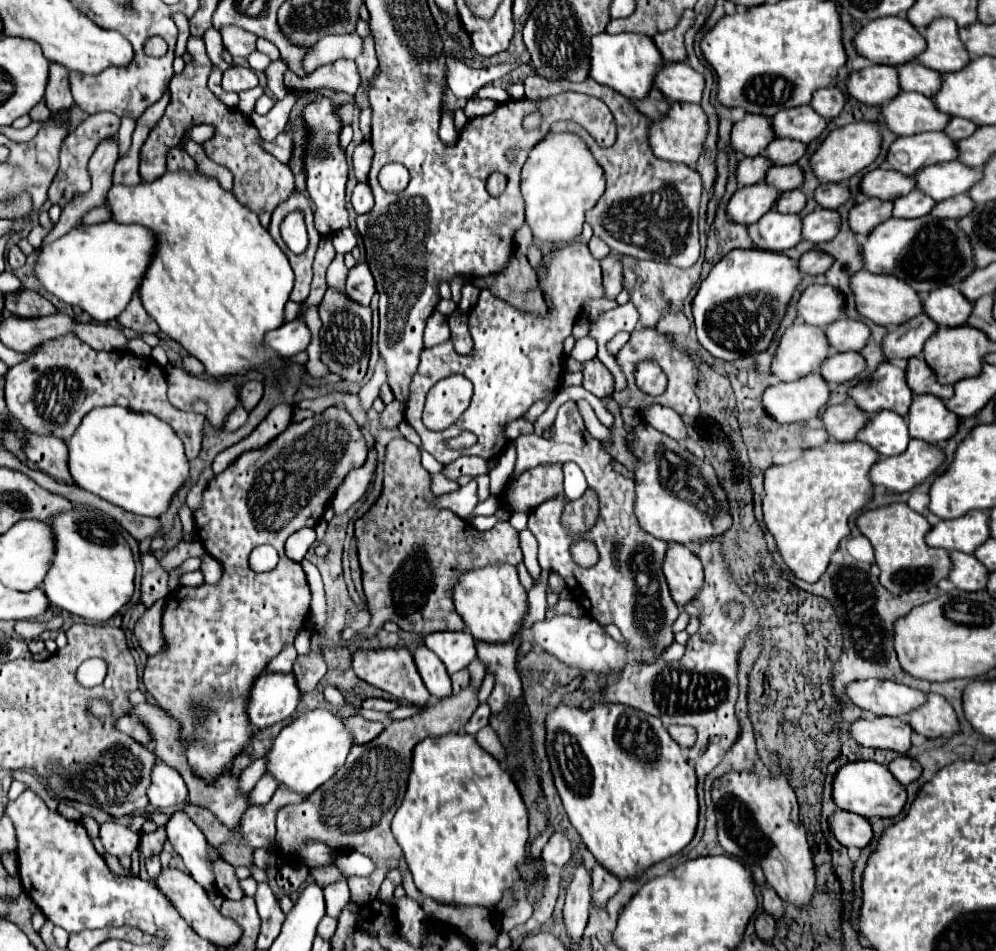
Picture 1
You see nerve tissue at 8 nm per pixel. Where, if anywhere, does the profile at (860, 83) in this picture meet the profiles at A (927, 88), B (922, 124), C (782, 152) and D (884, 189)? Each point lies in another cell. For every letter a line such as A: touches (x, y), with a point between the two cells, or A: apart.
A: touches (898, 78)
B: touches (891, 98)
C: apart
D: apart

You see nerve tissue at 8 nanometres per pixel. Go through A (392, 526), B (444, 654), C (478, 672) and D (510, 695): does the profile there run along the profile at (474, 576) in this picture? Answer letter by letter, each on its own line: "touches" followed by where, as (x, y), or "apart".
A: touches (459, 578)
B: touches (471, 634)
C: apart
D: touches (499, 641)

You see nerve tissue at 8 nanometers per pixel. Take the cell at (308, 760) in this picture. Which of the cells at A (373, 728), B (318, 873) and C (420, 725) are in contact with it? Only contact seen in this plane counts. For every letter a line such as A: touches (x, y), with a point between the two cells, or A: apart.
A: touches (349, 729)
B: apart
C: touches (334, 773)

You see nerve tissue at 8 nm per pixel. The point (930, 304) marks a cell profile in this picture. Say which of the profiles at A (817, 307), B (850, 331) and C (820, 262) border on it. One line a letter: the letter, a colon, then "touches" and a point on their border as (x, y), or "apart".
A: apart
B: apart
C: apart

